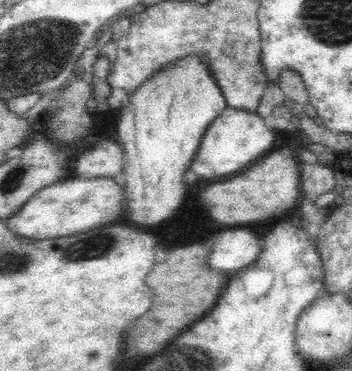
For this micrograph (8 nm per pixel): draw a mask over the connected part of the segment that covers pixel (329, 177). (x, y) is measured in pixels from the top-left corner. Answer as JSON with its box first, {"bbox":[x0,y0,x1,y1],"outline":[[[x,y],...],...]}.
{"bbox":[300,163,336,203],"outline":[[[300,163],[300,177],[302,177],[302,197],[316,203],[320,195],[332,191],[336,187],[336,175],[330,167],[324,165],[310,165]]]}

